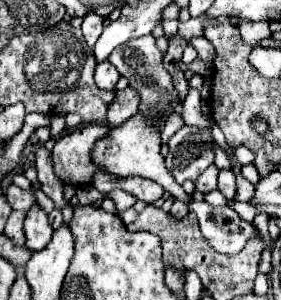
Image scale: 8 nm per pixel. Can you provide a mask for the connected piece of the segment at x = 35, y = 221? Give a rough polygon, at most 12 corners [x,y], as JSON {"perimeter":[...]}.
{"perimeter":[[33,207],[25,219],[27,249],[41,251],[53,237],[47,213]]}

